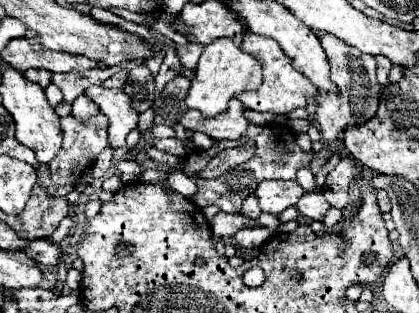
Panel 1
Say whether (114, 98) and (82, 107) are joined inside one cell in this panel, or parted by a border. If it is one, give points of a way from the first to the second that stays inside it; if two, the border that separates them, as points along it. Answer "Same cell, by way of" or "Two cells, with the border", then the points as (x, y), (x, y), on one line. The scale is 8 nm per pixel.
Two cells, with the border (85, 92), (97, 104), (97, 107), (99, 107), (100, 112)

